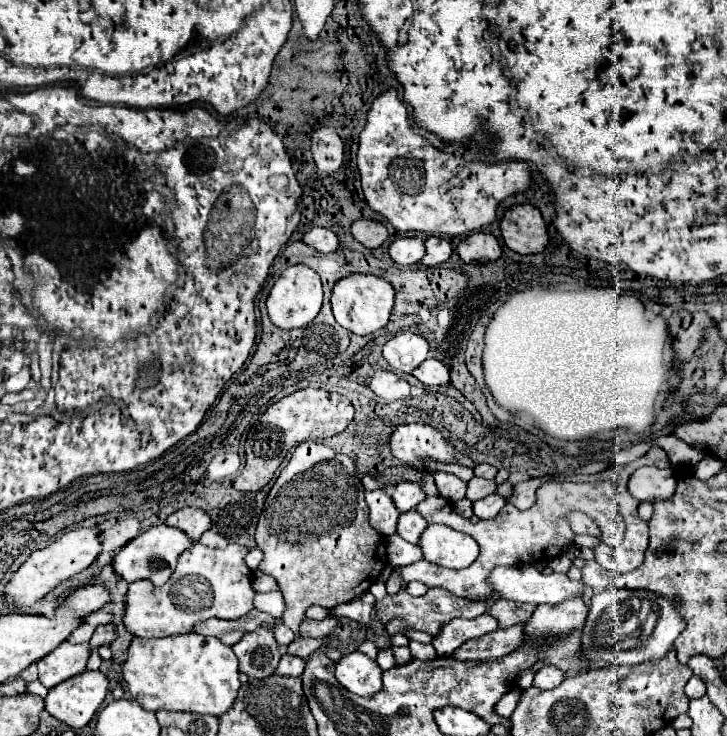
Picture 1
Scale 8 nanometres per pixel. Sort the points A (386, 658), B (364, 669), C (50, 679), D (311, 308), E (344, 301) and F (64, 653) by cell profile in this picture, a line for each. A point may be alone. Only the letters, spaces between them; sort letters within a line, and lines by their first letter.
A
B
C F
D
E

